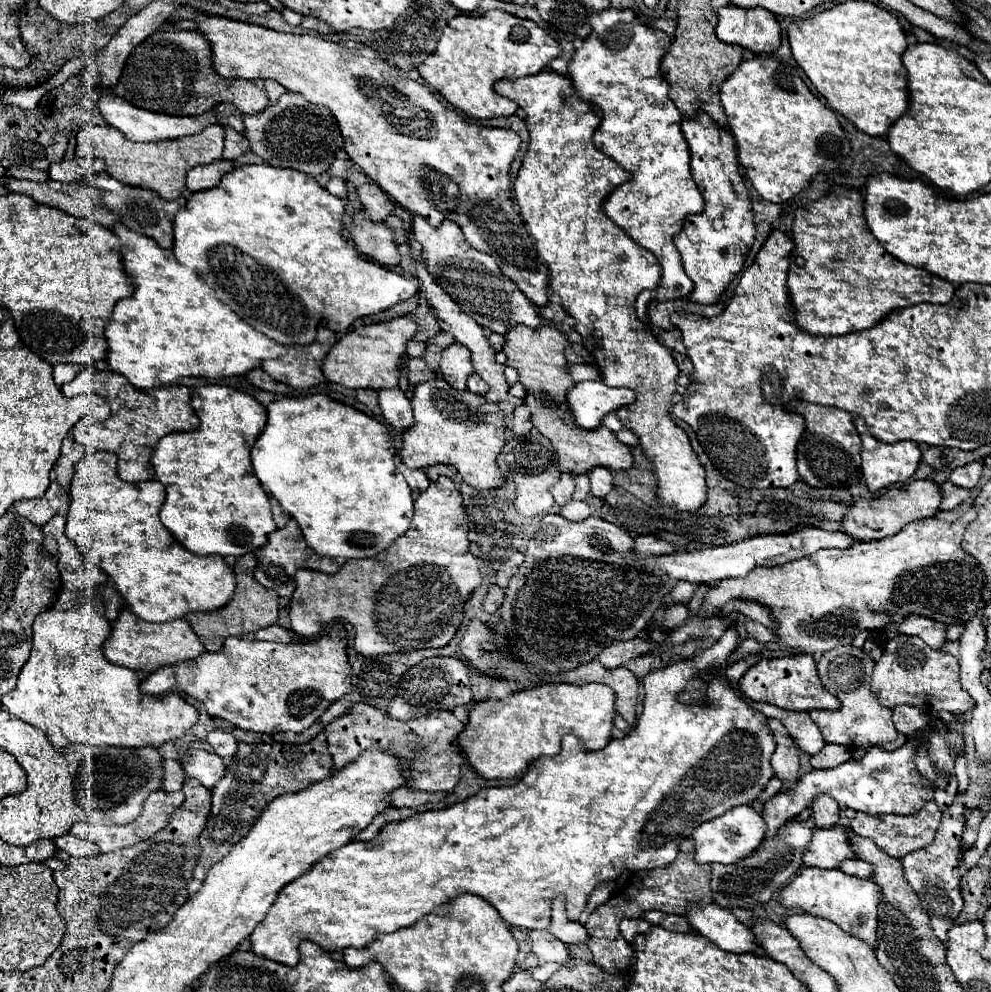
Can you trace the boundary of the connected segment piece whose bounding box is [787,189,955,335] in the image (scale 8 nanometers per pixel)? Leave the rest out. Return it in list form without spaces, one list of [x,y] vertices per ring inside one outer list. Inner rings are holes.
[[[849,189],[847,193],[839,195],[829,193],[821,199],[810,203],[803,213],[803,219],[793,223],[793,251],[791,251],[791,265],[787,287],[791,293],[791,305],[795,309],[795,321],[801,331],[811,335],[845,335],[851,331],[863,331],[879,323],[889,311],[917,305],[917,303],[949,303],[955,287],[923,269],[915,269],[891,257],[881,243],[871,235],[865,215],[863,215],[863,197]],[[795,257],[803,257],[805,265],[797,267]]]

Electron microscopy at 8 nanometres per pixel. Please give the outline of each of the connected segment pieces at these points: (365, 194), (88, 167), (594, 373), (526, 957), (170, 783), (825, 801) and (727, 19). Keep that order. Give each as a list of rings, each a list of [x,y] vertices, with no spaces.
[[[365,183],[357,189],[359,201],[365,207],[365,213],[373,221],[385,221],[389,213],[393,213],[393,201],[375,185],[375,183]]]
[[[73,157],[73,159],[63,159],[61,163],[53,163],[49,167],[49,177],[61,183],[71,183],[71,181],[81,181],[85,179],[85,175],[93,175],[105,171],[105,163],[101,159],[81,159],[81,157]]]
[[[567,363],[567,373],[569,373],[569,377],[575,381],[575,383],[579,383],[579,381],[587,381],[587,379],[601,379],[599,377],[599,371],[597,371],[597,367],[593,367],[593,365],[575,365],[575,363]]]
[[[520,949],[516,956],[516,965],[520,969],[531,970],[539,965],[539,961],[537,956],[532,952],[526,952]]]
[[[163,759],[163,779],[161,789],[165,791],[179,791],[185,781],[185,773],[181,769],[181,763],[175,759]]]
[[[817,795],[817,799],[813,799],[811,809],[815,813],[815,825],[817,827],[833,827],[843,823],[843,819],[839,817],[839,805],[835,803],[835,799],[831,795]]]
[[[727,5],[717,11],[717,17],[717,37],[723,43],[745,47],[757,55],[769,55],[781,45],[781,29],[771,11]]]

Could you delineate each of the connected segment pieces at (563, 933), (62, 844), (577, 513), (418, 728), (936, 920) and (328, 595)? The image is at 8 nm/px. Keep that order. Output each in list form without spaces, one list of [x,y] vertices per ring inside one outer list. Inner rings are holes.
[[[563,895],[555,897],[552,903],[551,925],[549,933],[553,933],[557,939],[563,943],[585,943],[587,941],[587,931],[579,921],[569,921],[565,915],[565,898]]]
[[[65,833],[65,835],[61,835],[59,839],[53,839],[53,845],[55,845],[59,851],[69,853],[71,857],[97,857],[97,855],[101,853],[99,847],[97,847],[93,841],[77,839],[77,837],[71,835],[71,833]]]
[[[569,501],[565,507],[561,507],[559,515],[569,519],[569,521],[581,521],[581,519],[589,517],[591,511],[589,511],[589,505],[585,501]]]
[[[355,703],[349,711],[339,715],[325,727],[329,753],[333,759],[331,771],[339,771],[357,759],[369,747],[383,747],[391,751],[401,763],[401,775],[405,775],[405,787],[429,793],[449,793],[459,783],[459,767],[463,757],[457,749],[457,735],[463,731],[463,723],[451,711],[429,711],[421,719],[397,721],[367,703]]]
[[[953,803],[941,819],[941,825],[937,829],[935,841],[931,843],[931,849],[919,849],[909,855],[905,855],[903,869],[905,879],[913,887],[913,891],[919,895],[919,901],[923,909],[931,917],[931,927],[935,935],[947,943],[947,931],[953,923],[957,923],[957,917],[963,909],[963,897],[959,891],[959,859],[961,859],[961,831],[965,827],[965,807],[961,803]]]
[[[441,477],[437,481],[433,481],[427,491],[419,493],[417,499],[415,499],[415,515],[413,515],[413,521],[411,521],[411,527],[405,531],[405,535],[397,537],[393,541],[393,545],[389,549],[385,549],[383,553],[375,555],[375,557],[369,557],[369,559],[349,559],[343,563],[343,567],[333,573],[333,575],[327,575],[327,573],[319,573],[319,571],[311,571],[311,569],[301,569],[297,571],[295,575],[295,591],[293,591],[293,597],[289,601],[289,619],[291,619],[291,631],[299,637],[315,637],[317,633],[321,633],[323,629],[323,623],[329,623],[333,619],[345,619],[347,623],[353,625],[355,629],[355,641],[353,641],[353,649],[359,653],[359,655],[365,655],[365,657],[373,657],[373,655],[385,655],[385,653],[399,653],[399,651],[417,651],[417,649],[425,649],[425,647],[445,647],[457,627],[461,625],[463,621],[463,603],[467,601],[469,593],[481,585],[481,575],[479,575],[479,567],[477,567],[477,559],[475,555],[471,553],[469,549],[469,539],[467,539],[467,521],[465,521],[465,515],[463,515],[463,497],[455,485],[453,479],[449,477]]]

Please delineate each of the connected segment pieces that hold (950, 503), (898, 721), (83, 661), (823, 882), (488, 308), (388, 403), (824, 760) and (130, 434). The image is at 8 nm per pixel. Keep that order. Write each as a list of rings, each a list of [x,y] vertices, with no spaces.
[[[945,481],[945,483],[941,485],[941,493],[943,493],[943,501],[941,501],[941,509],[943,509],[943,511],[955,509],[955,507],[959,507],[961,503],[965,503],[965,501],[971,499],[971,491],[969,491],[969,489],[959,489],[959,487],[955,487],[951,481]]]
[[[903,705],[903,707],[893,709],[893,723],[895,723],[895,729],[899,733],[911,737],[929,725],[929,715],[925,711]]]
[[[88,600],[69,611],[43,611],[33,621],[33,647],[23,671],[19,673],[17,687],[1,697],[7,711],[25,723],[41,729],[53,747],[65,749],[67,745],[115,745],[115,747],[161,747],[167,741],[179,739],[187,729],[199,721],[199,711],[181,699],[177,693],[165,697],[149,697],[137,691],[139,677],[133,669],[109,663],[103,657],[101,645],[109,637],[111,625],[98,611],[99,601]]]
[[[803,867],[781,889],[779,903],[787,909],[799,907],[809,915],[825,917],[837,923],[849,935],[865,941],[869,947],[877,947],[877,907],[881,903],[881,887],[877,887],[877,883],[873,883],[871,879],[847,875],[841,869]]]
[[[413,215],[413,237],[423,245],[421,253],[427,271],[461,307],[461,311],[473,317],[481,327],[487,327],[489,331],[503,335],[513,323],[523,323],[531,329],[537,329],[541,325],[541,317],[535,305],[517,289],[517,285],[511,279],[507,279],[501,273],[493,257],[473,249],[465,241],[461,227],[457,223],[445,219],[441,227],[431,227],[423,217]]]
[[[391,387],[391,389],[381,389],[379,391],[379,405],[383,411],[383,417],[397,429],[405,431],[413,425],[413,411],[411,403],[405,395],[403,389]]]
[[[825,743],[825,747],[823,747],[819,753],[811,755],[809,763],[811,763],[813,769],[827,769],[827,767],[835,767],[835,765],[847,761],[847,759],[851,759],[849,747]]]
[[[85,367],[77,373],[77,377],[71,383],[65,383],[61,387],[65,397],[77,397],[81,393],[95,393],[103,399],[107,399],[111,407],[111,415],[105,421],[89,425],[85,431],[75,433],[73,439],[83,443],[87,453],[93,451],[113,451],[117,453],[117,473],[123,481],[137,483],[137,481],[151,481],[153,465],[149,463],[149,457],[153,453],[153,447],[159,443],[159,439],[173,431],[193,431],[199,427],[199,419],[191,407],[191,391],[185,385],[171,385],[171,387],[159,387],[141,391],[133,387],[123,375],[111,373],[109,369],[97,369],[97,367]]]

